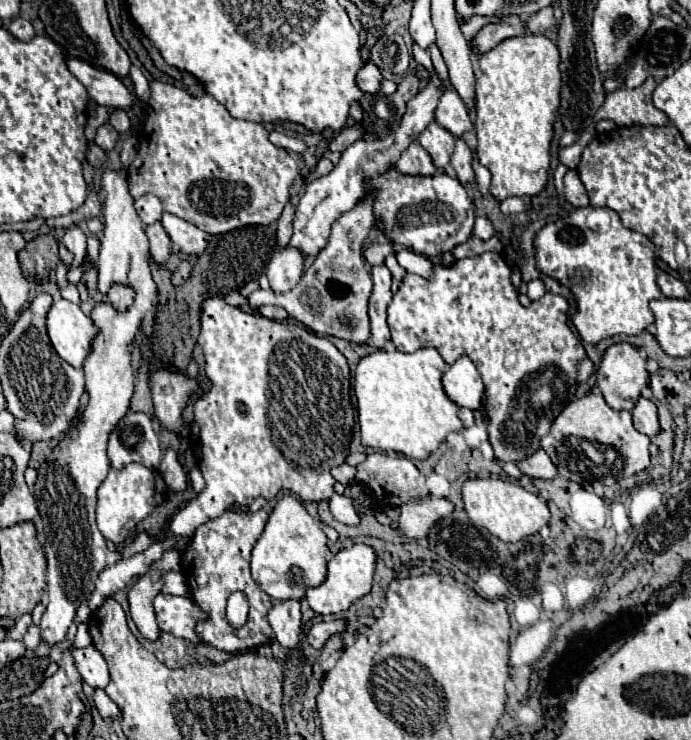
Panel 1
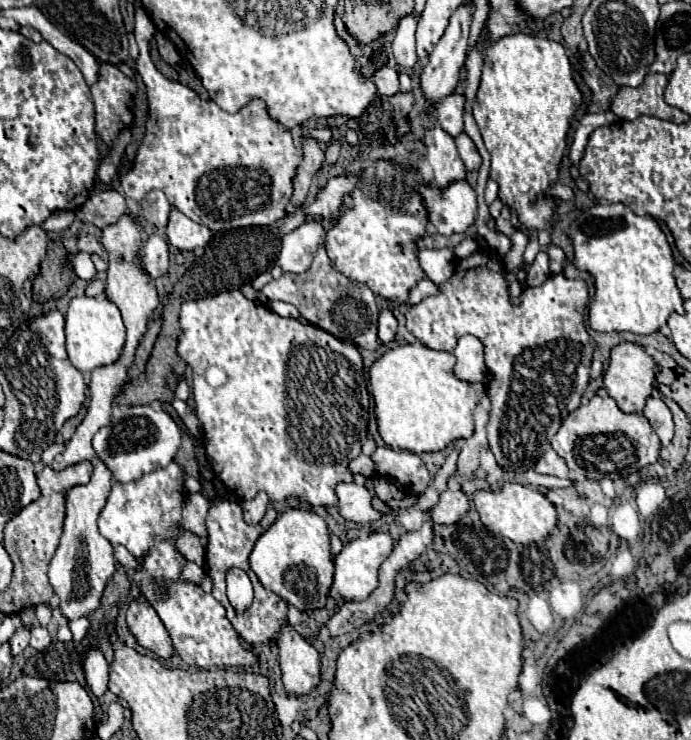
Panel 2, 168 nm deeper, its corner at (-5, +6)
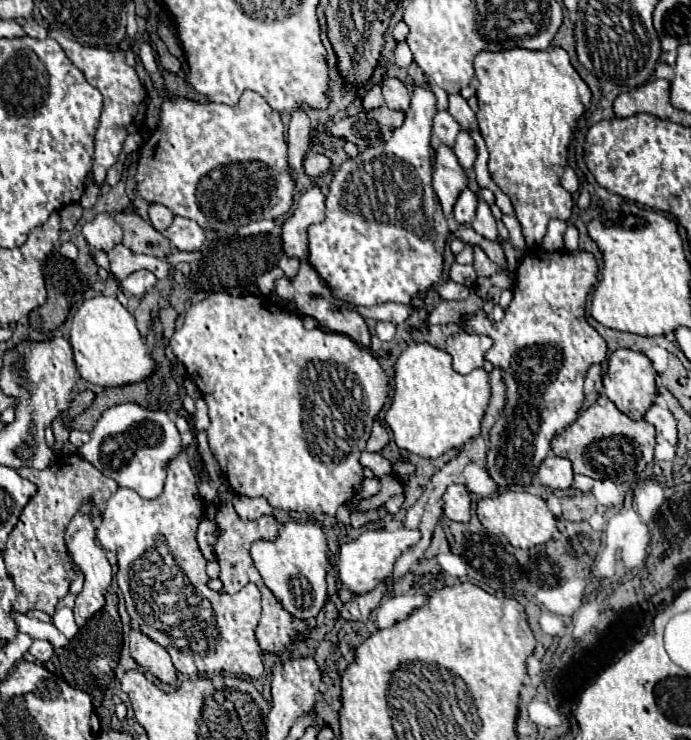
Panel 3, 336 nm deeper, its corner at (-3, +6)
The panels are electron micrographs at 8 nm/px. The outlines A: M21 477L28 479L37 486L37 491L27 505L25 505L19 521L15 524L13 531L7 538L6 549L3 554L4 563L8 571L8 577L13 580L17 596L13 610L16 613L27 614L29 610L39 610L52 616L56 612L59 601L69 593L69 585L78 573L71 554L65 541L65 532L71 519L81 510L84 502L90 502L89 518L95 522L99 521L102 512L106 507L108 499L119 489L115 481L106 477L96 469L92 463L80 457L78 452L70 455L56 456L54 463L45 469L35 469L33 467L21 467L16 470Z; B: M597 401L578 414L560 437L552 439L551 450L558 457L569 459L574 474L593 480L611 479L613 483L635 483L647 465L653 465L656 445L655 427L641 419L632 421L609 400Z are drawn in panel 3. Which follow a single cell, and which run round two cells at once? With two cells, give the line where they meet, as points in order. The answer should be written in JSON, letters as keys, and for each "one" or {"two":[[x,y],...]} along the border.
{"A":"one","B":"one"}

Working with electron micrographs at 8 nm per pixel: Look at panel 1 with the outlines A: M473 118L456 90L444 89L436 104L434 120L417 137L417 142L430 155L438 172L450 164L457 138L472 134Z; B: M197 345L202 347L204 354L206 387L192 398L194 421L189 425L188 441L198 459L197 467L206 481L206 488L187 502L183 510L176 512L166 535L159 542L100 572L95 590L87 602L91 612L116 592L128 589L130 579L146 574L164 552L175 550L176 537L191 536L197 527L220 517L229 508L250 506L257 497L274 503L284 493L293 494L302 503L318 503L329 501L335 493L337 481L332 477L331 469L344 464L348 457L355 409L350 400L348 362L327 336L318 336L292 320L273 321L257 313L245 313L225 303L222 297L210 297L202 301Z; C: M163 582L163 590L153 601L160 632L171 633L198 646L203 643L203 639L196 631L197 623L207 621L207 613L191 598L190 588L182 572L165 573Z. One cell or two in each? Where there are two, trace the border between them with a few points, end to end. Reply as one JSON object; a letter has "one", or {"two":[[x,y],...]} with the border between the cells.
{"A":{"two":[[434,120],[446,129],[457,137]]},"B":"one","C":{"two":[[162,591],[175,595],[190,596]]}}

